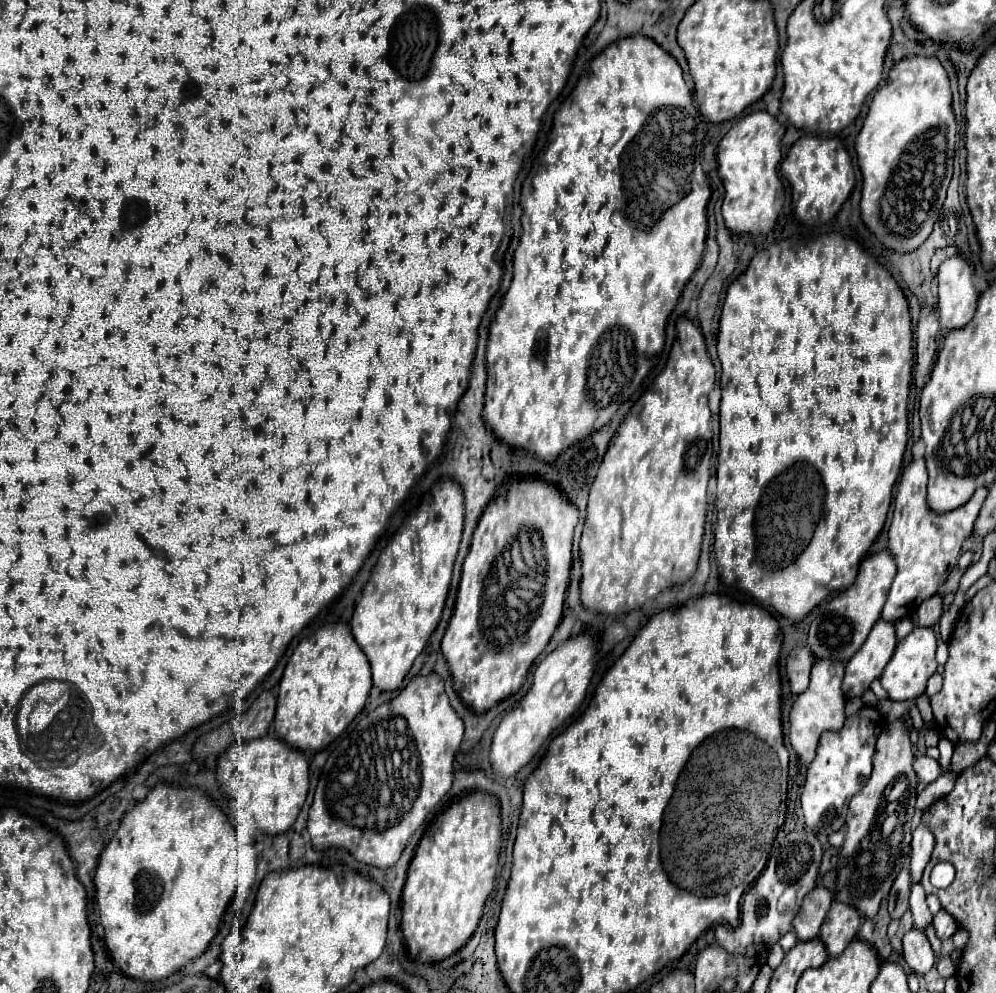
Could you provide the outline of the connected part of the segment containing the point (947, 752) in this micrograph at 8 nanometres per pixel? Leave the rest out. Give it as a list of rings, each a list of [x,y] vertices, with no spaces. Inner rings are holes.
[[[941,737],[937,749],[939,749],[939,765],[941,765],[941,771],[947,773],[947,771],[949,771],[949,763],[951,763],[951,757],[953,757],[953,749],[955,749],[955,745],[953,745],[947,737]]]

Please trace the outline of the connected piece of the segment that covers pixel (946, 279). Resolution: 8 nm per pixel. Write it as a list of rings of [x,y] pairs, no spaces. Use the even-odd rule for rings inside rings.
[[[963,255],[949,257],[941,263],[939,273],[939,319],[941,329],[951,331],[967,325],[977,309],[977,291],[973,285],[973,269]]]

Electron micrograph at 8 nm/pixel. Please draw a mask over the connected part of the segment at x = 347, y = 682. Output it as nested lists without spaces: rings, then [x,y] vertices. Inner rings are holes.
[[[347,623],[321,625],[311,637],[303,639],[293,651],[277,695],[275,733],[301,751],[321,751],[357,717],[365,707],[371,689],[371,669],[365,653],[351,637]]]

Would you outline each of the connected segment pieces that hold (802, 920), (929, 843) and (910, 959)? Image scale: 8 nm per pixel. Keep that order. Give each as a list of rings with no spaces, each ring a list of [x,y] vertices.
[[[815,887],[807,897],[803,899],[801,911],[797,913],[793,927],[801,941],[809,941],[819,935],[819,927],[825,921],[829,909],[833,903],[833,891],[827,887]]]
[[[921,821],[913,831],[913,841],[911,841],[911,879],[913,881],[921,879],[921,873],[931,857],[933,845],[935,845],[933,833],[925,825],[925,821]]]
[[[911,929],[903,937],[903,955],[907,965],[917,973],[927,973],[933,967],[935,951],[925,937],[925,933],[919,933],[917,929]]]

